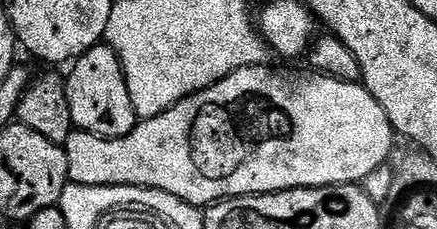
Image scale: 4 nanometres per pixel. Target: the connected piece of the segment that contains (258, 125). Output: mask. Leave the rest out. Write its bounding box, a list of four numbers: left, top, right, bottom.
[65,64,396,207]

